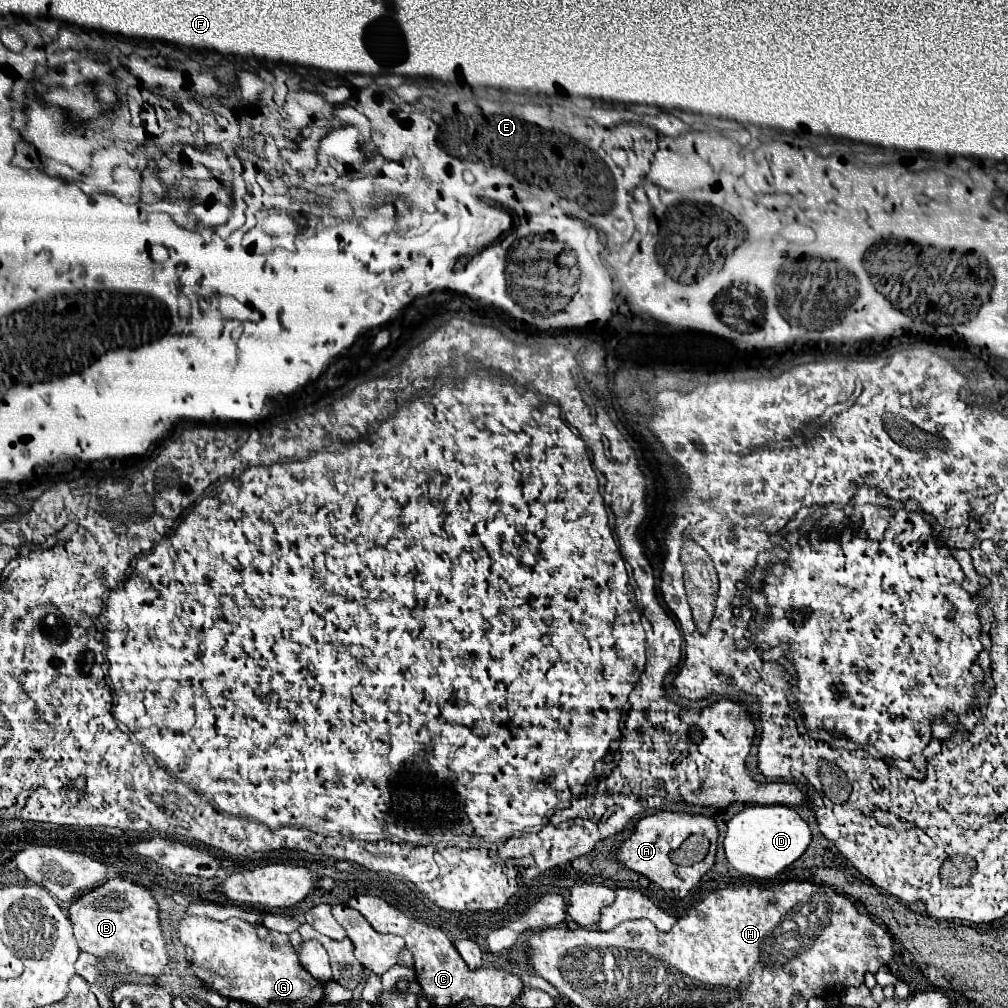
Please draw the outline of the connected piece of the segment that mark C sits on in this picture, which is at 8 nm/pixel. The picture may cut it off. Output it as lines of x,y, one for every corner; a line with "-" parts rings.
358,895
358,897
352,897
348,901
348,905
352,909
360,911
378,933
392,933
392,935
404,937
406,949
414,957
416,981
420,983
424,995
430,1001
434,1001
436,1005
440,1005
440,1007
452,1005
454,1007
454,1005
470,999
478,1007
484,1007
484,1005
508,1007
508,1005
514,1005
518,1001
518,997
522,995
524,983
518,975
506,973
496,967
480,967
476,971
470,971
468,965
464,963
464,959
454,949
454,945
450,943
450,939
438,927
432,927
432,925
420,923
412,917
406,917
404,913
400,913
398,909
388,905
384,899
372,897
372,895

